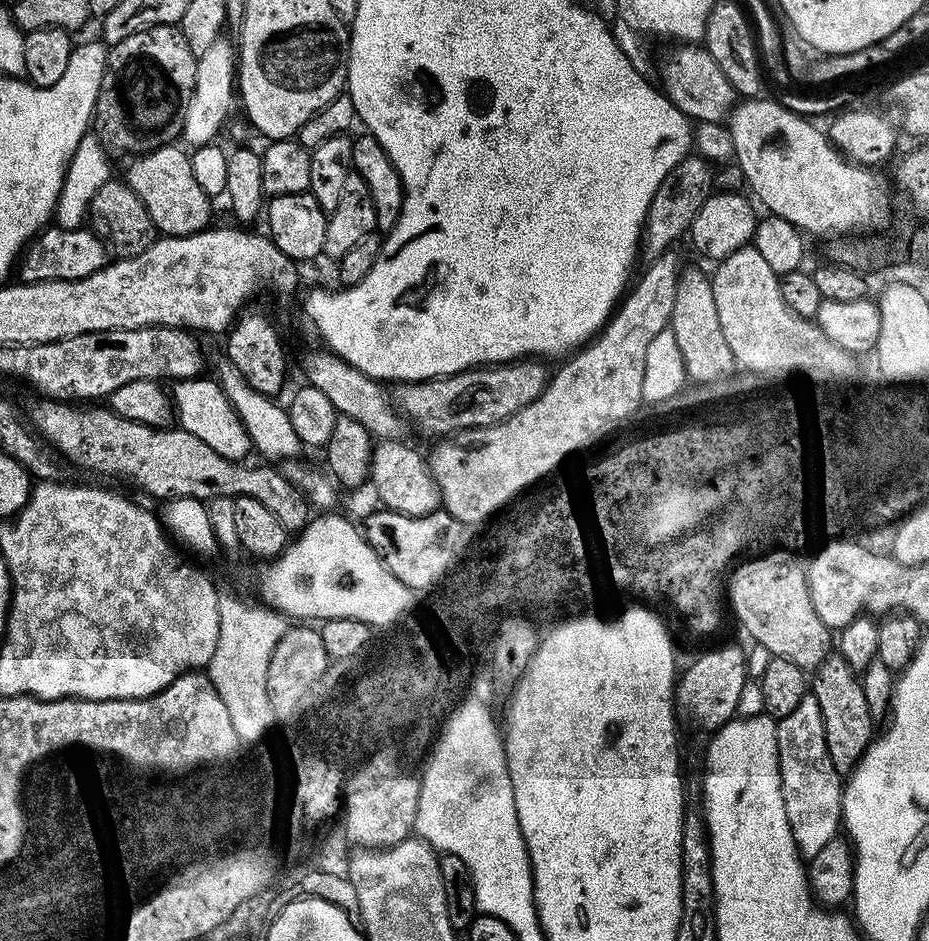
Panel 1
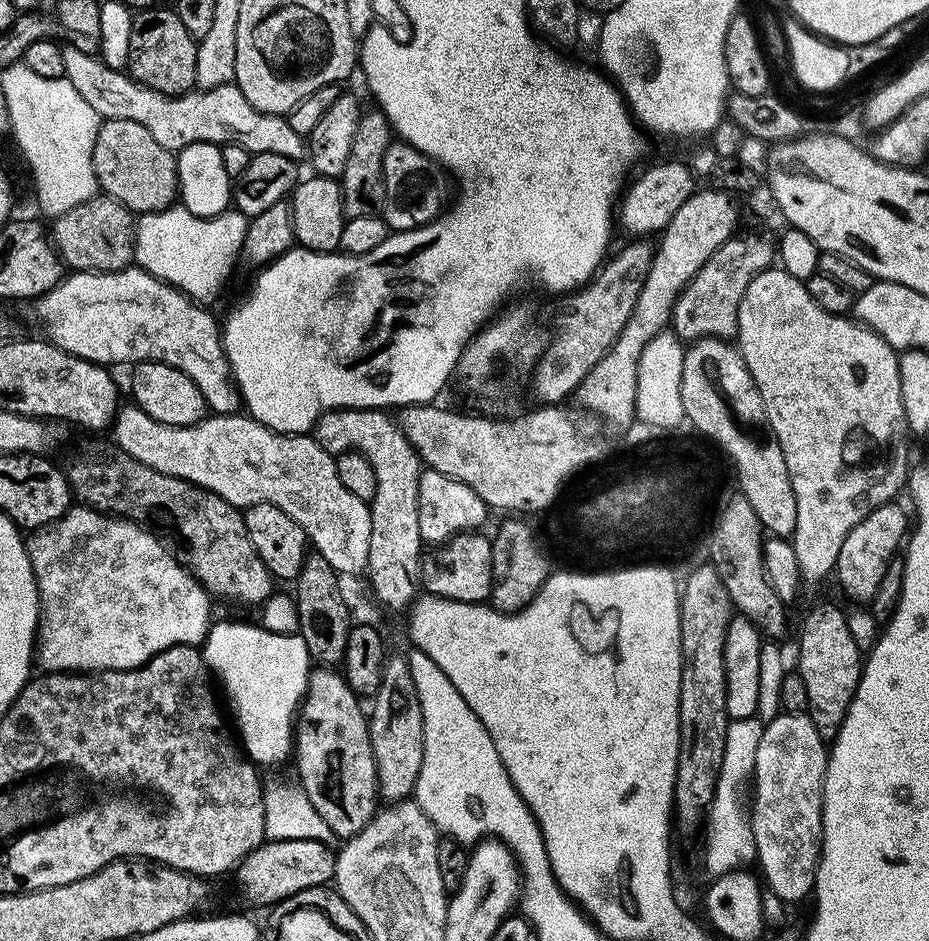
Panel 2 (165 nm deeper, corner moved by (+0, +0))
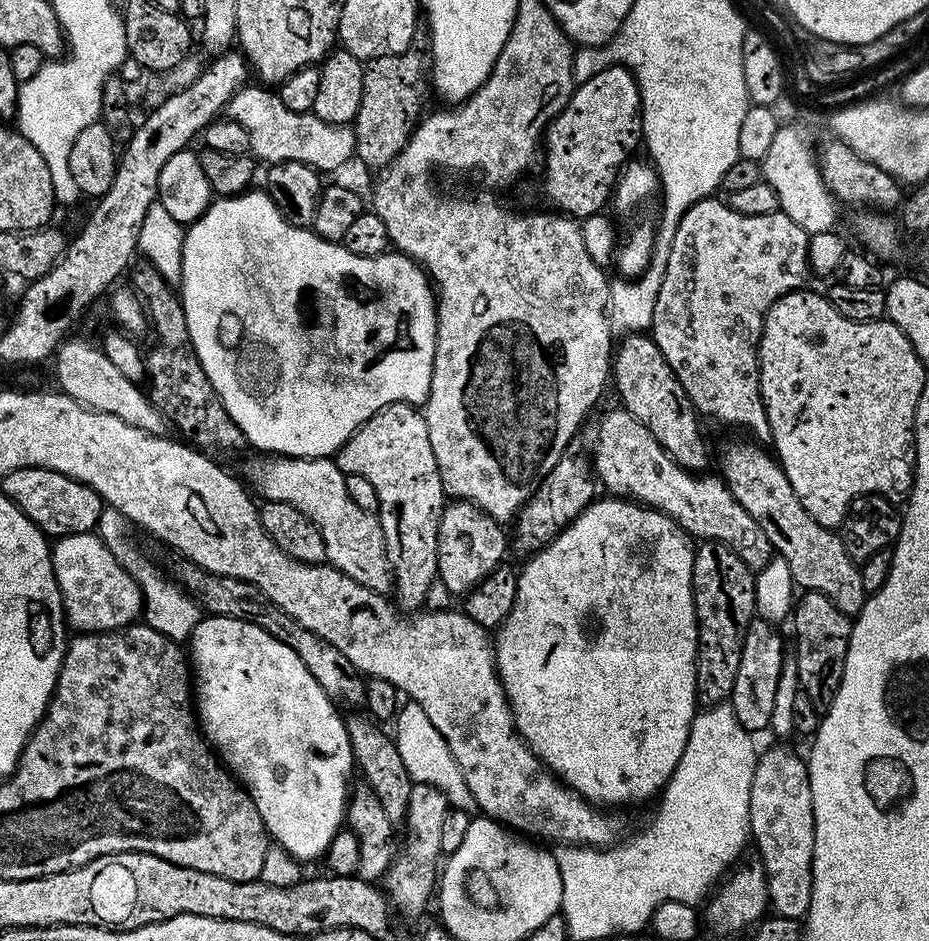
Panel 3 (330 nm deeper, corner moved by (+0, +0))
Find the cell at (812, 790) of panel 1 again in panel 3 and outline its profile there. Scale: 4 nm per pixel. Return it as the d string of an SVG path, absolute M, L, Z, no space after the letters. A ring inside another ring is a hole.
M768 748L759 753L754 770L754 782L750 782L750 810L748 811L750 840L760 851L759 863L764 866L768 879L768 902L771 911L778 916L800 920L807 917L812 897L812 851L816 837L814 802L810 790L808 766L803 755L788 748Z

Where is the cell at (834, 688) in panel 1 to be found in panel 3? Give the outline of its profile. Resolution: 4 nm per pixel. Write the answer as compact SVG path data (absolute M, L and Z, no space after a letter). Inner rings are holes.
M805 591L795 601L791 622L796 627L794 655L798 662L802 691L810 694L810 702L814 702L817 709L826 710L832 705L832 699L835 698L838 686L842 682L853 621L838 610L835 602L831 601L826 594Z

